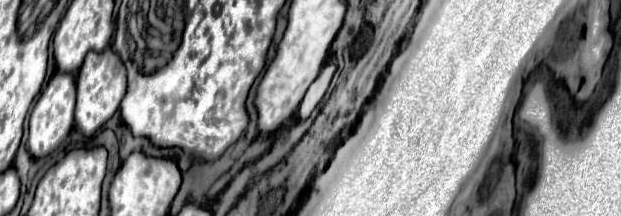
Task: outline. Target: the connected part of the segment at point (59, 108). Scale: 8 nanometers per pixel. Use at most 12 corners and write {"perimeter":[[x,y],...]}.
{"perimeter":[[54,74],[30,114],[28,150],[52,154],[74,126],[76,84]]}

